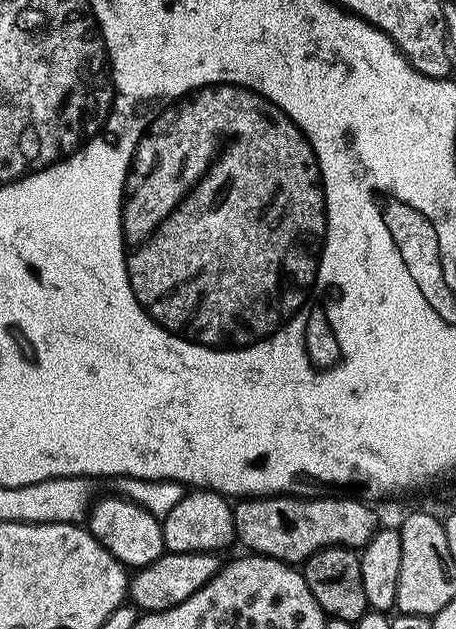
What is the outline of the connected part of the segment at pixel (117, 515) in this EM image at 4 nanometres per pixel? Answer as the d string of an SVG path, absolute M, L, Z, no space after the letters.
M116 493L106 499L98 498L92 504L87 516L87 530L105 546L120 563L129 569L140 569L154 563L160 555L166 554L163 541L162 520L143 509L138 503Z

